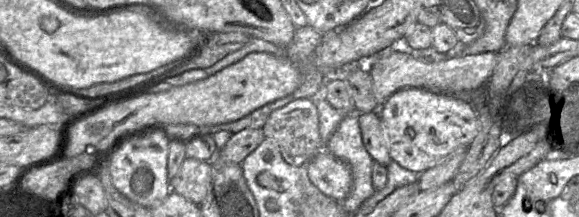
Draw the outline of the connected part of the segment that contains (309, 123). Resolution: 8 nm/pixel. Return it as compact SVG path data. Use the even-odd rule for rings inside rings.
M310 98L296 99L271 113L264 124L265 137L276 140L284 160L293 166L308 164L309 161L324 149L319 133L319 116L316 105Z

